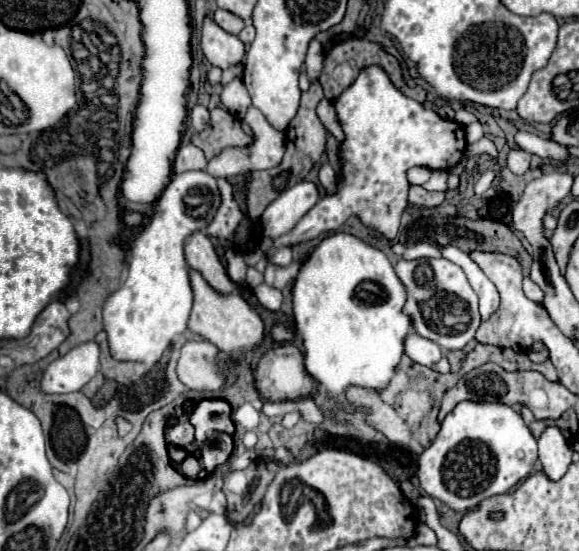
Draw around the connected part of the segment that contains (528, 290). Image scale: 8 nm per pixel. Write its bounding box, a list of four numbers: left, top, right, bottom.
[523,277,543,303]

